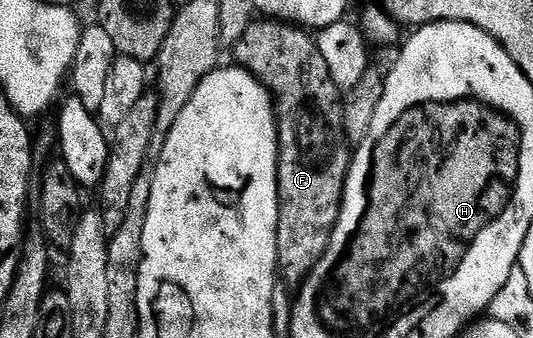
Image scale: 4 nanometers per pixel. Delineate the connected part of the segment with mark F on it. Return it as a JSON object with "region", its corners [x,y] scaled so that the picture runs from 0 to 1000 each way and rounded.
{"region":[[[477,59],[462,83],[462,107],[439,139],[441,192],[467,207],[503,269],[518,320],[518,376],[525,417],[522,462],[522,811],[559,852],[608,757],[619,698],[638,636],[653,488],[660,482],[662,435],[645,388],[645,308],[640,266],[629,254],[610,169],[598,151],[591,109],[576,86],[523,59]]]}

